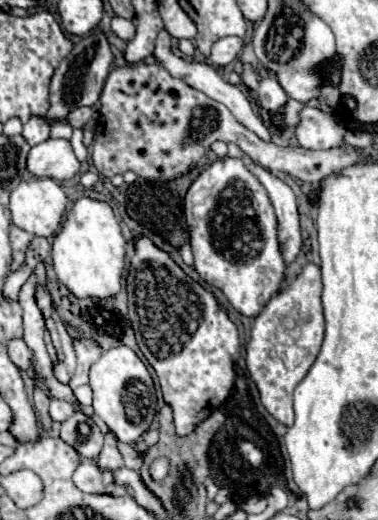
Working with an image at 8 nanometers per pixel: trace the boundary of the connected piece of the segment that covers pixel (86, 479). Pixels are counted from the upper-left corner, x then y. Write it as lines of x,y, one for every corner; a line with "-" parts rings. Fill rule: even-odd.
83,459
79,463
79,467
73,473
73,483
83,491
83,493
105,493
105,485
101,481
101,473
95,461

